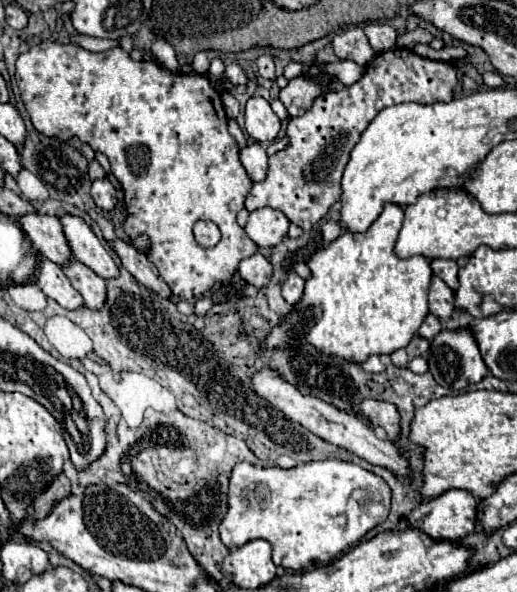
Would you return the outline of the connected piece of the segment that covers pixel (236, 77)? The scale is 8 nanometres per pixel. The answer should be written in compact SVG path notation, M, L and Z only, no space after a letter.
M232 63L226 66L224 71L224 78L235 85L243 85L249 81L248 75L244 73L244 69L238 63Z

